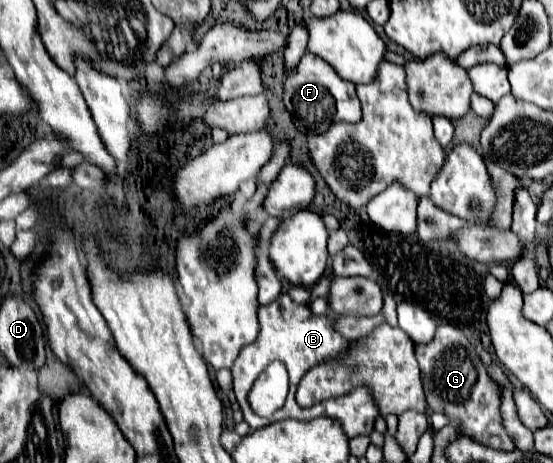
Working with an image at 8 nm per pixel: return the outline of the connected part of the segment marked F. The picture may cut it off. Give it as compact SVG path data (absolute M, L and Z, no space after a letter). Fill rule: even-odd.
M307 52L297 70L285 80L285 106L293 116L293 124L303 134L323 134L333 124L339 122L359 122L361 120L361 104L355 94L355 84L343 80L331 64L327 64L323 58Z

